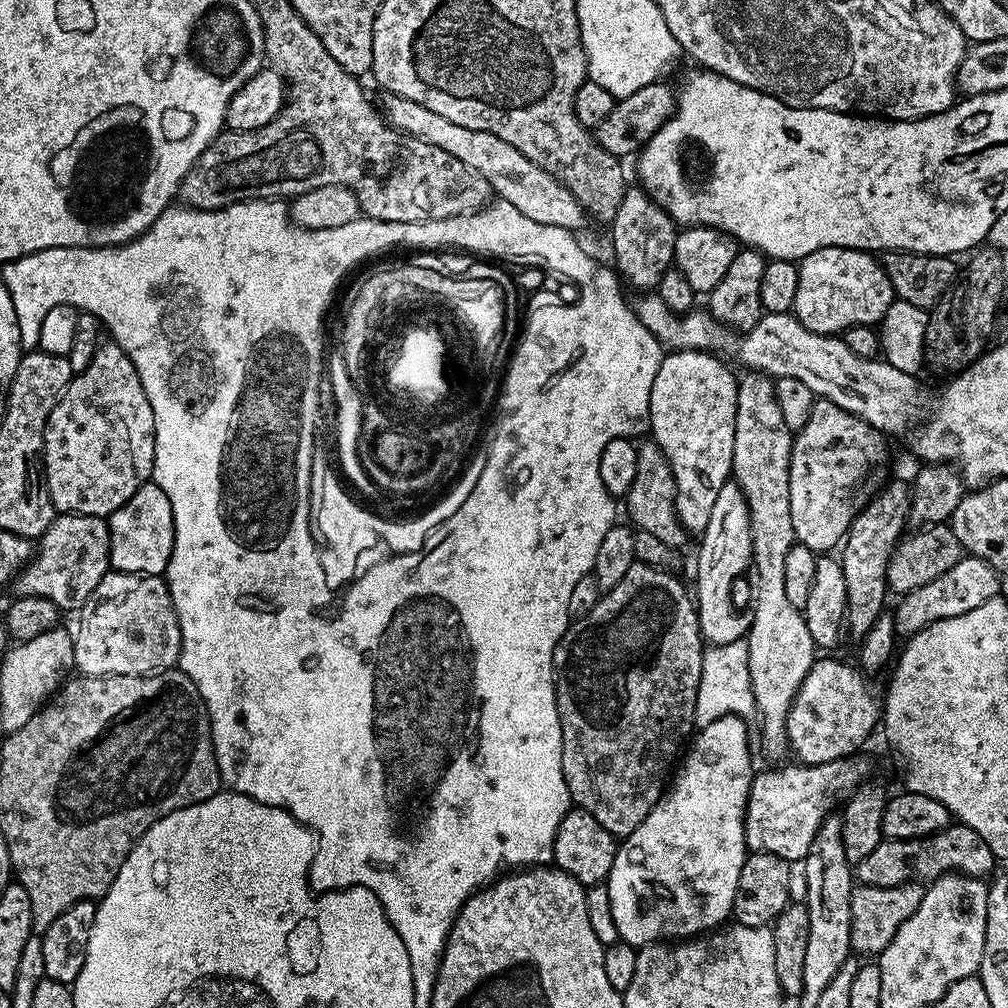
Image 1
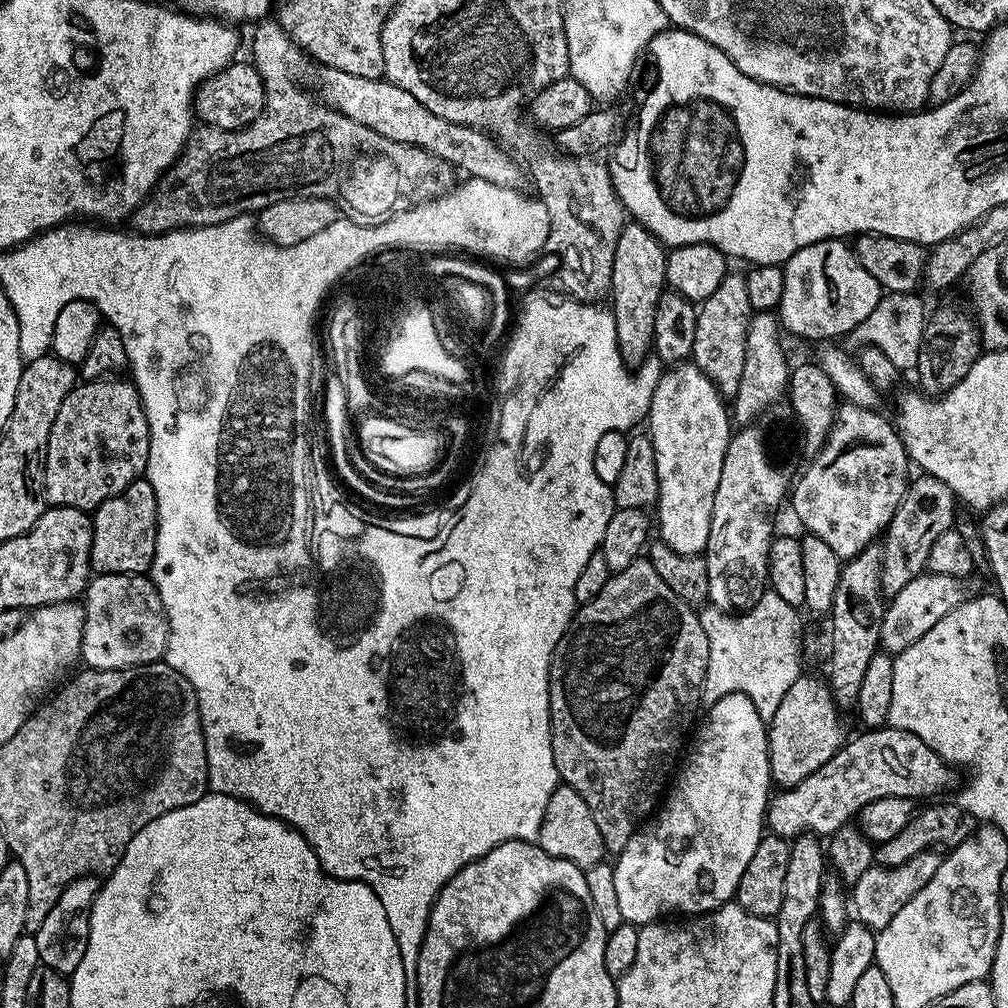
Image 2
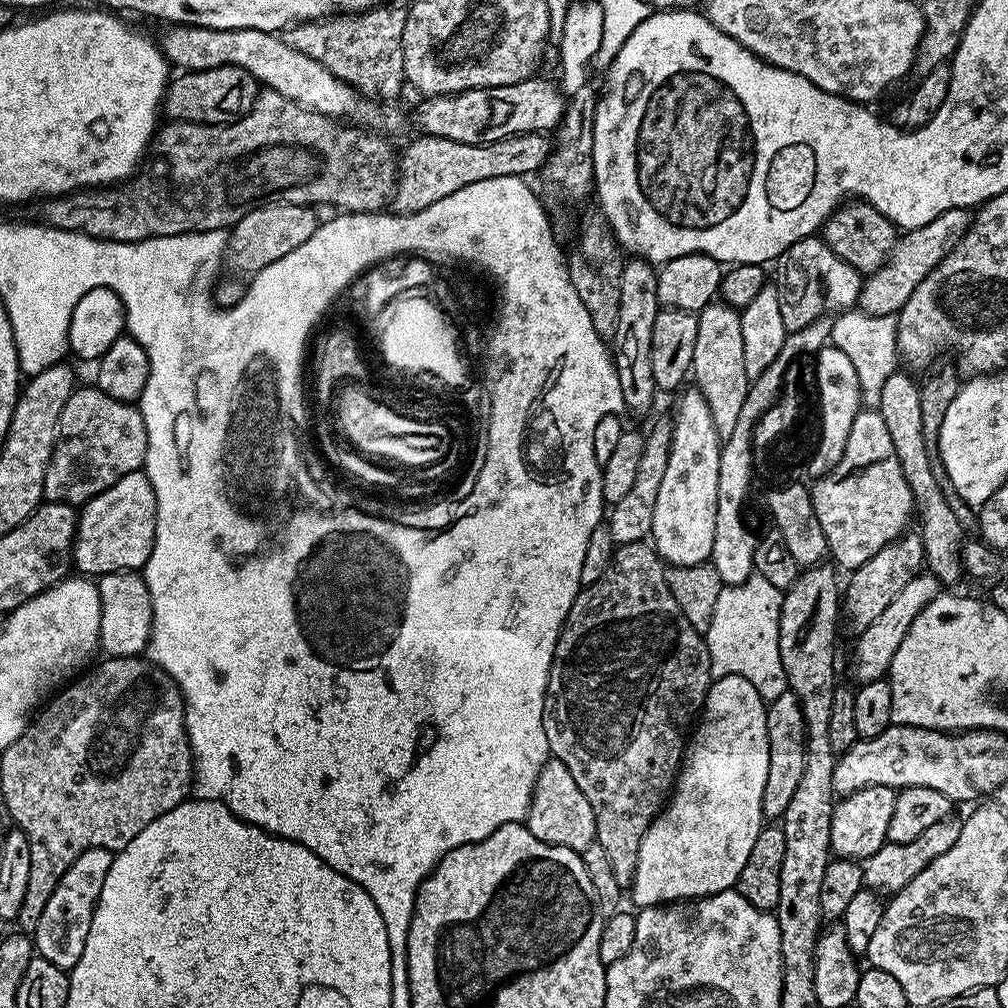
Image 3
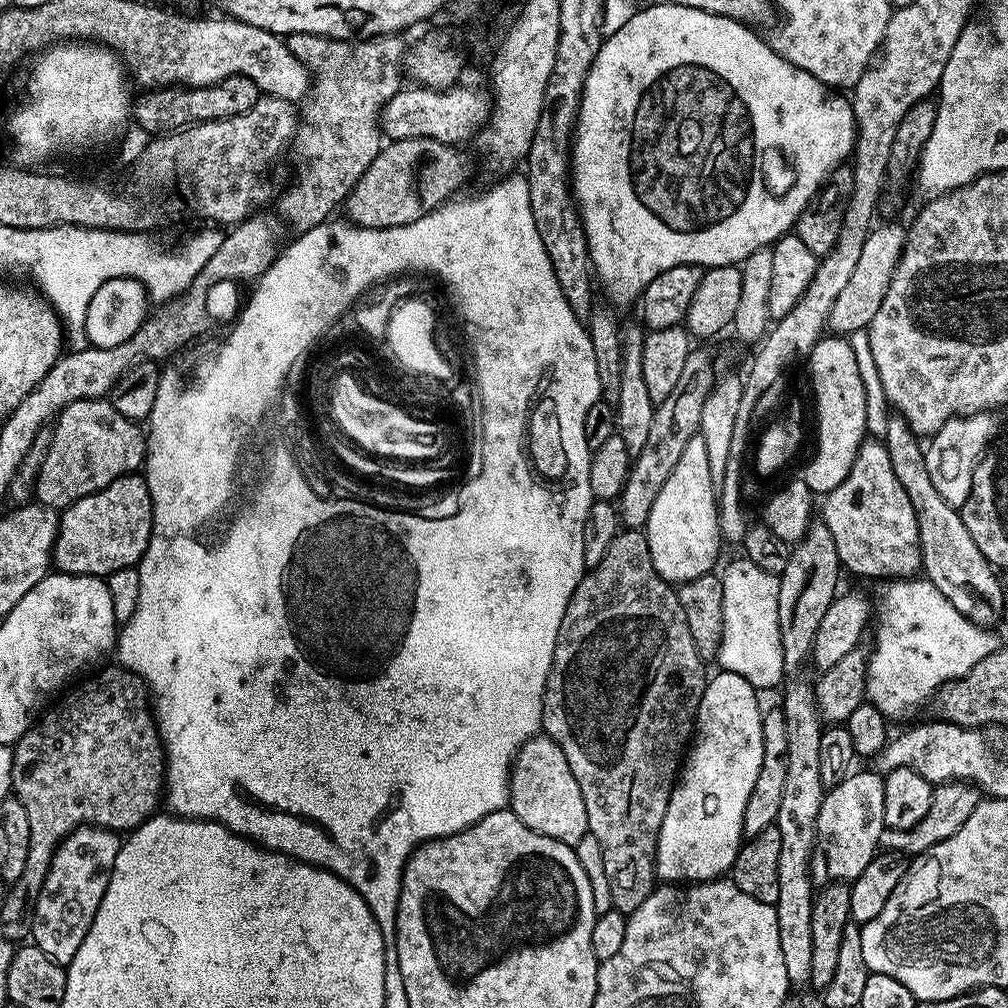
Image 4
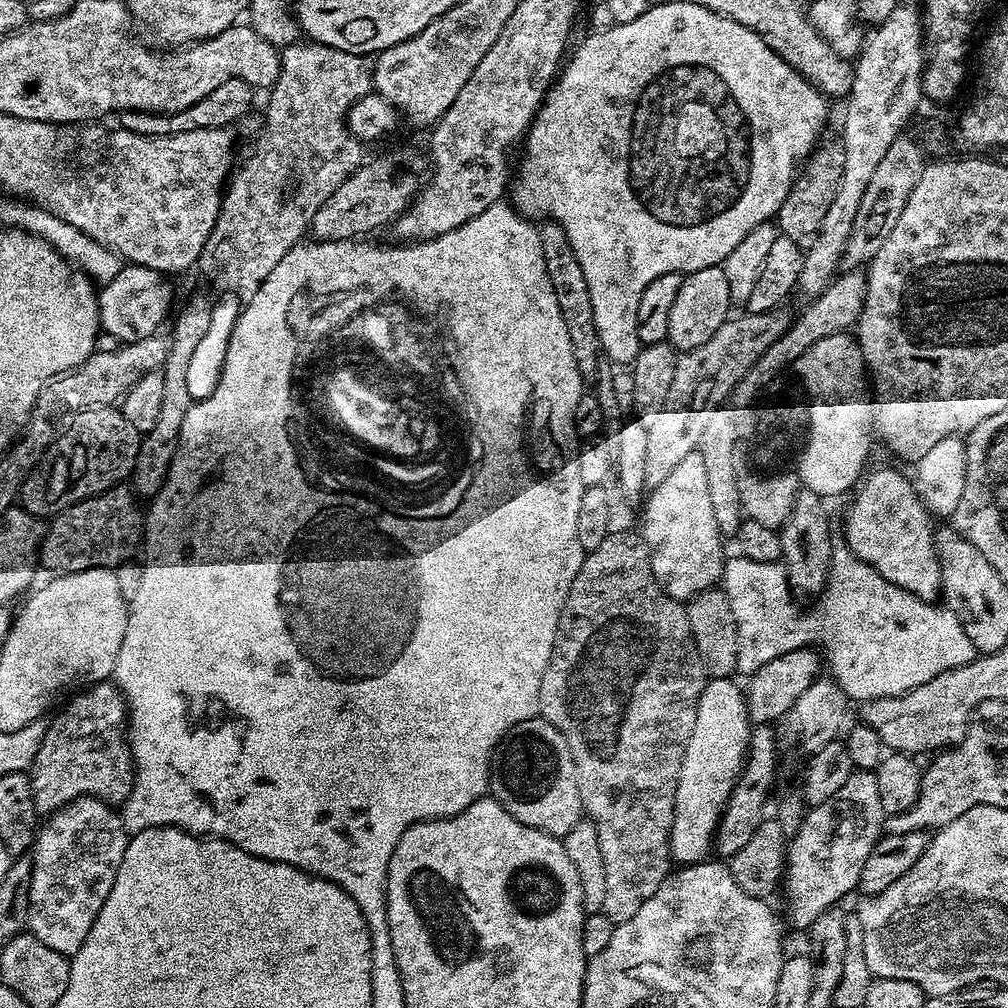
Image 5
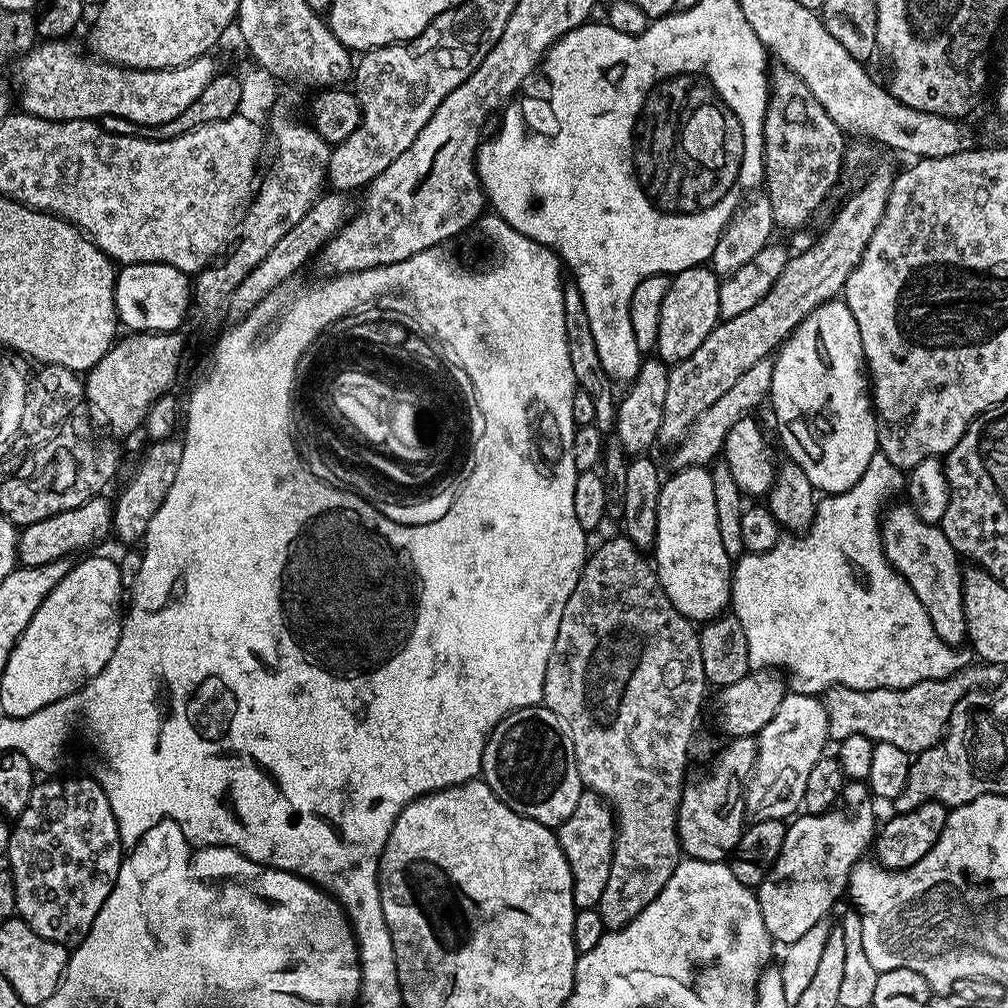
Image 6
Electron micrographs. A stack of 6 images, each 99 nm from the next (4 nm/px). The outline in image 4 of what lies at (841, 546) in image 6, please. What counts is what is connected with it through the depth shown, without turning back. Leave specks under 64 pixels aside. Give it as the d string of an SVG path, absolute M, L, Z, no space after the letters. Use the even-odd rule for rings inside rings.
M746 558L732 560L720 576L722 582L722 642L715 663L733 672L758 690L772 688L785 679L782 634L778 626L778 586L780 577L754 566ZM896 578L884 588L884 593L874 604L874 628L876 624L876 645L871 645L868 671L864 673L864 691L869 704L878 706L882 714L889 718L904 716L915 710L919 704L933 699L940 687L952 680L962 678L982 658L996 651L995 631L970 622L954 605L946 599L946 594L926 578Z

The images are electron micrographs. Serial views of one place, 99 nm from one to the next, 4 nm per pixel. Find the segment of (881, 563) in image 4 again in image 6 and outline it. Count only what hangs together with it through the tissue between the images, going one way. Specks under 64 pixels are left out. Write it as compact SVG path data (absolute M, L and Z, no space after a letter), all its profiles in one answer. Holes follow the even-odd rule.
M895 504L883 513L880 525L880 537L884 543L886 558L890 566L894 566L896 573L910 586L910 590L918 594L918 602L922 602L926 614L930 614L930 622L938 638L953 646L960 646L960 643L963 645L968 631L964 613L961 557L954 550L954 546L950 546L950 538L946 538L941 528L930 522L922 522L911 504Z

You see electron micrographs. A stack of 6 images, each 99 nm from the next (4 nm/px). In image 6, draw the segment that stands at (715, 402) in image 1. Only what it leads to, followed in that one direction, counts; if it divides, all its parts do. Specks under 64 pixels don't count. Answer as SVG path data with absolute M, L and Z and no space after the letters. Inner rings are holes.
M707 467L682 468L660 485L658 534L654 545L656 579L670 602L687 620L716 619L732 599L733 557L726 554L718 535L718 510L714 507L714 482Z

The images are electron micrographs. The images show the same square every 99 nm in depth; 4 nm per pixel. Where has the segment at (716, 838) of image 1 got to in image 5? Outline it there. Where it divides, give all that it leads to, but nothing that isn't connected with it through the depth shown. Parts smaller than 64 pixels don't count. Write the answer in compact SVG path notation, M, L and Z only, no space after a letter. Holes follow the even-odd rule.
M732 678L709 679L705 683L702 698L698 702L698 718L694 718L694 731L690 734L690 742L686 742L684 747L682 770L678 774L678 790L674 794L674 822L670 830L672 859L680 866L699 864L709 859L708 851L713 851L716 829L720 827L720 816L724 813L730 794L736 788L741 772L744 771L750 739L750 721L741 685L736 685L734 681Z

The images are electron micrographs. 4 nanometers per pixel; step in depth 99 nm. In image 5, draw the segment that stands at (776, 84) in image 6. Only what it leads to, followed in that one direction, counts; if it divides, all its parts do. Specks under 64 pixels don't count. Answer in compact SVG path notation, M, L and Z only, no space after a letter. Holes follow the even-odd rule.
M839 139L826 140L817 143L811 155L803 161L802 167L793 179L788 197L784 199L780 211L774 217L779 235L790 238L801 246L816 241L822 226L822 218L826 218L826 210L830 210L830 202L834 202L834 194L838 192L838 182L842 182L842 174L846 170L843 143Z

